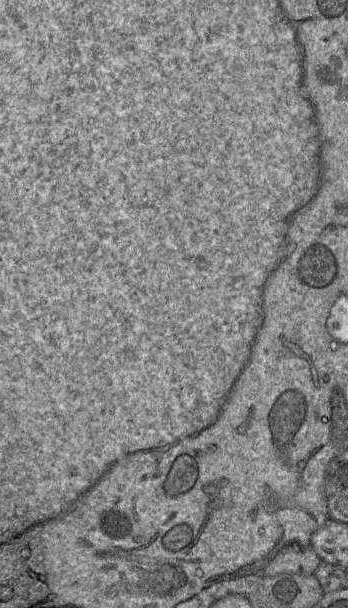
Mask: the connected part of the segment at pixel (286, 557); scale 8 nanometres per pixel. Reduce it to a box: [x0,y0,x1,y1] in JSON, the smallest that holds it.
[263,544,321,576]

